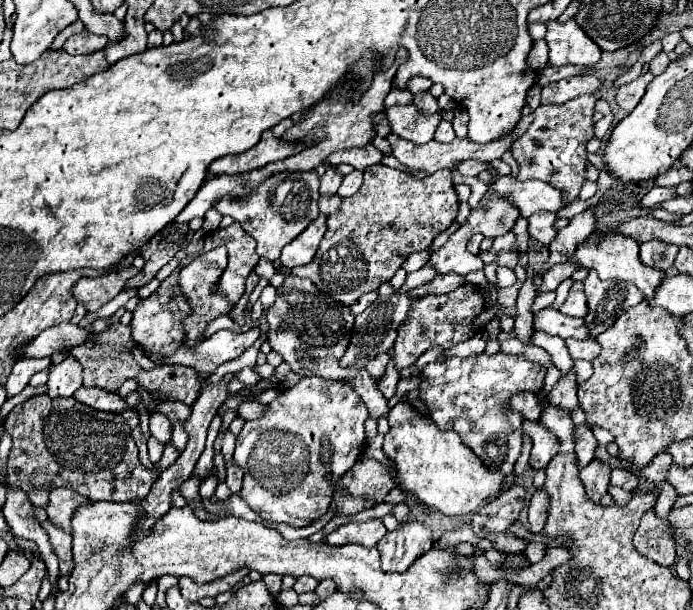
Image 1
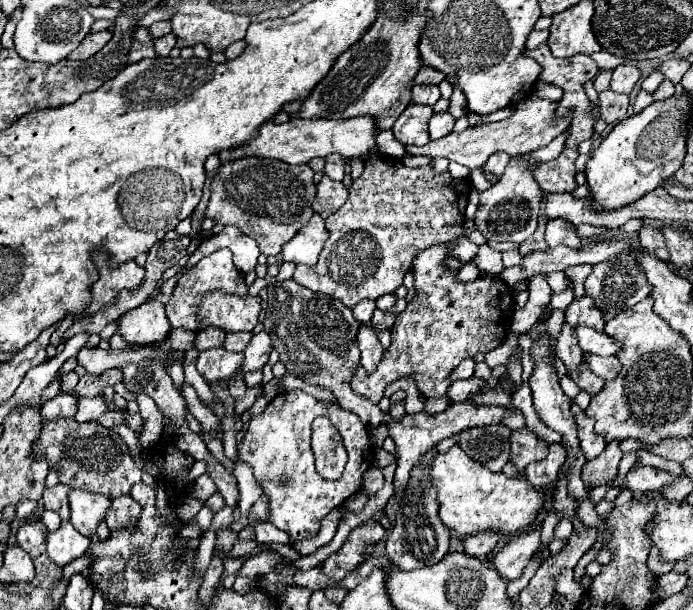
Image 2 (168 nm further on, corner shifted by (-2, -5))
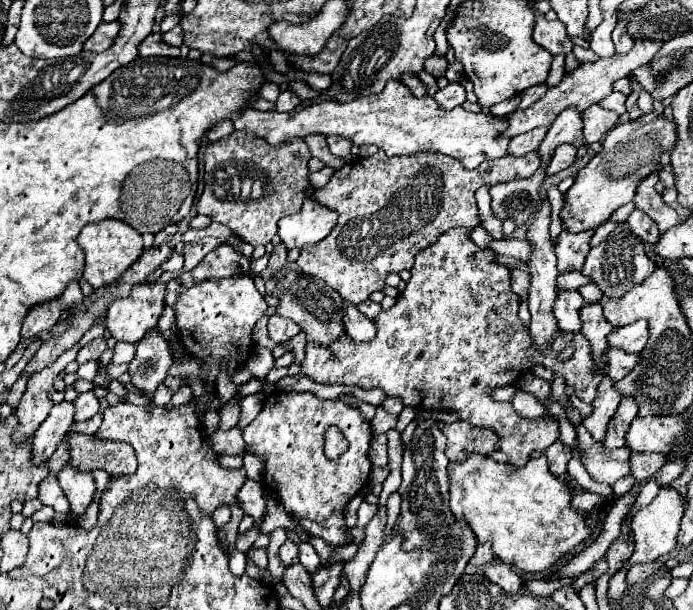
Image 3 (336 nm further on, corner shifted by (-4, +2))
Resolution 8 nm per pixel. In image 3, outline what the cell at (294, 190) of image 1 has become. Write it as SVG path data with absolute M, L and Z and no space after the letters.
M234 131L224 139L208 141L204 151L204 193L198 201L198 213L208 215L212 221L222 223L234 231L242 241L250 245L266 245L278 231L278 221L290 213L296 213L304 201L304 189L308 185L308 145L302 137L292 137L282 145L270 145L264 137L246 131Z

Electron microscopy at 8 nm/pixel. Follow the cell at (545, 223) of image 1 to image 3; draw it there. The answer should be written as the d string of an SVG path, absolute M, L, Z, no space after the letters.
M562 231L556 243L556 257L558 257L558 271L560 273L568 273L568 271L580 271L584 265L584 259L590 251L590 237L594 231L590 233L566 233Z

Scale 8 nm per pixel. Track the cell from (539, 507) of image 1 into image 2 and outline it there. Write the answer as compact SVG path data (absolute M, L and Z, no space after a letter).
M532 526L530 530L512 536L496 554L494 566L504 580L518 578L524 566L530 562L532 554L540 548L540 526Z

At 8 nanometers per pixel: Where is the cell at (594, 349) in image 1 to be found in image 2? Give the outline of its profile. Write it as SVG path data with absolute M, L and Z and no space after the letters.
M584 354L584 360L588 362L588 366L590 366L590 370L596 374L596 376L600 376L600 378L604 378L604 380L612 380L612 378L616 378L616 374L620 372L620 362L616 360L616 356L592 356L592 354Z

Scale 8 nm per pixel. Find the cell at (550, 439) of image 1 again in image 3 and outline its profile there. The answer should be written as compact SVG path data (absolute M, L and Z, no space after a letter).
M556 441L548 449L532 453L532 457L542 457L542 455L548 459L550 473L564 475L566 473L566 467L568 467L568 461L572 459L572 447L566 447L562 441Z

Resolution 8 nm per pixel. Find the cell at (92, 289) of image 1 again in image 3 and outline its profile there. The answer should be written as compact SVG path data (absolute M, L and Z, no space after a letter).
M102 219L98 223L90 223L86 225L80 235L78 235L78 245L84 251L84 279L94 287L106 287L110 285L114 279L120 277L120 273L124 273L140 255L144 249L142 243L142 235L132 229L128 223L120 221L120 219Z

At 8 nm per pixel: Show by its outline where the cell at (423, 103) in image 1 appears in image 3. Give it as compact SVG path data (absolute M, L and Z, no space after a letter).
M432 55L432 57L428 57L428 59L426 59L426 65L424 65L424 69L426 69L428 73L434 73L436 77L440 77L440 75L444 75L444 71L446 71L446 65L448 65L446 57Z

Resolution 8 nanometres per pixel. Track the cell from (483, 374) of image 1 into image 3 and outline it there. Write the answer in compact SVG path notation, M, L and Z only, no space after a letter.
M450 423L442 427L442 433L448 439L446 457L450 461L464 461L472 453L492 453L496 451L498 435L490 429L480 429L470 423Z

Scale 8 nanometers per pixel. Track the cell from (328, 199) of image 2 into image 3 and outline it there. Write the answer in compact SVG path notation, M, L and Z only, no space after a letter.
M312 133L312 135L306 135L306 137L304 137L304 141L306 141L306 145L310 147L312 157L322 159L328 167L332 167L332 169L340 169L340 167L344 165L344 161L342 161L342 159L336 159L336 157L328 151L326 135L322 135L322 133Z

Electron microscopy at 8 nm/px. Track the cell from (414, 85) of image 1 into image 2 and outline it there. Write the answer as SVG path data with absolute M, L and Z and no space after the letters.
M422 68L416 78L414 78L414 84L440 84L446 76L434 68Z

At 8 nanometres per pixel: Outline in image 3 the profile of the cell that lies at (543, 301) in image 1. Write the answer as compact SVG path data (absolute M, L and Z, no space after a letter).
M566 273L566 275L558 275L558 285L564 289L578 289L582 285L592 283L590 277L584 277L582 273Z

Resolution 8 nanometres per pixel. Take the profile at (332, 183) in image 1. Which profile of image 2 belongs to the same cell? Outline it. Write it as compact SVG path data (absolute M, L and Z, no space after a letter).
M336 154L326 156L326 168L324 168L324 172L326 172L328 178L332 178L336 182L342 182L342 178L344 178L344 158L336 156Z

